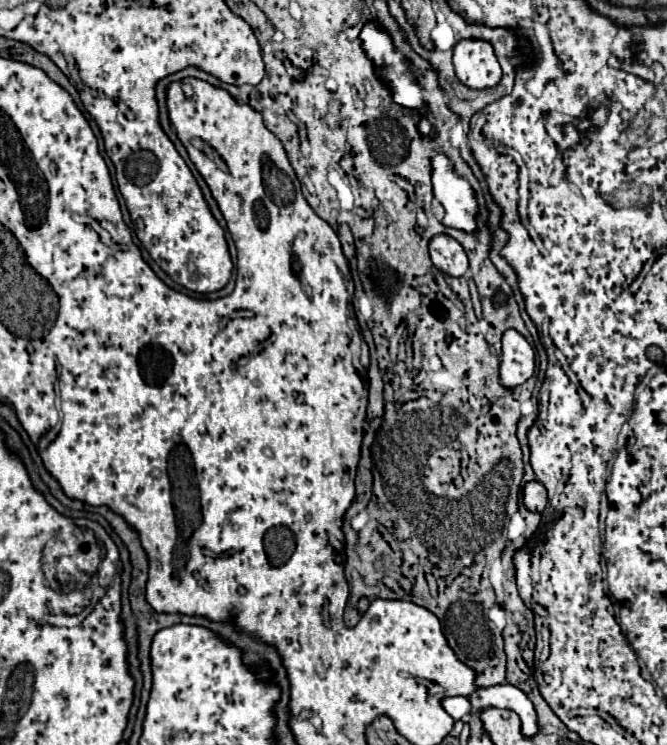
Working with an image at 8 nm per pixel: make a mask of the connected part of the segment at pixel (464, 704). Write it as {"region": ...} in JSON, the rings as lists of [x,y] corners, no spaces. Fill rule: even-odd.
{"region":[[[447,697],[447,699],[445,699],[445,711],[447,711],[455,721],[459,721],[469,709],[471,709],[471,705],[469,705],[469,699],[467,699],[467,697]]]}

